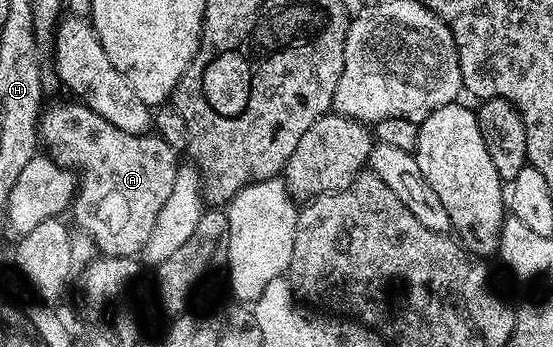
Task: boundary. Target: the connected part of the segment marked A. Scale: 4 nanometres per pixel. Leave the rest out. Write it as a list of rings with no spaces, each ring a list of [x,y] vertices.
[[[72,103],[49,104],[40,118],[40,139],[44,147],[49,147],[49,159],[73,170],[81,168],[77,191],[71,201],[72,223],[77,223],[81,227],[78,229],[94,241],[98,253],[118,258],[130,258],[136,252],[138,255],[144,249],[147,238],[151,238],[151,230],[155,227],[159,210],[163,210],[163,202],[171,198],[171,186],[175,186],[175,174],[179,167],[178,153],[156,134],[127,134],[119,130],[119,126],[111,126],[107,118],[99,118],[99,114],[86,104]]]

